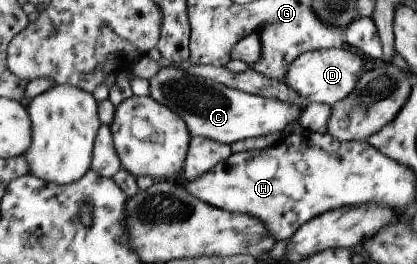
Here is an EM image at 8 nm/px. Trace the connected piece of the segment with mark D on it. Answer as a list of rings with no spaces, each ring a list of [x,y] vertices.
[[[342,47],[314,50],[301,54],[299,58],[295,58],[295,62],[291,62],[284,83],[311,103],[333,106],[337,102],[343,102],[353,92],[355,84],[364,73],[363,66],[363,59],[359,54],[344,50]]]

